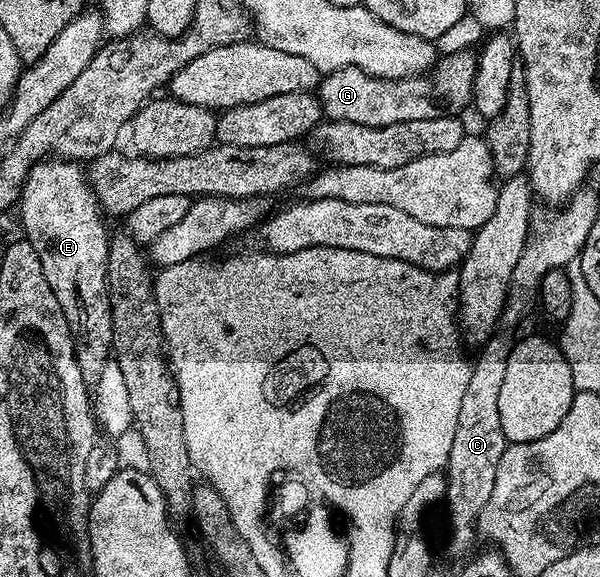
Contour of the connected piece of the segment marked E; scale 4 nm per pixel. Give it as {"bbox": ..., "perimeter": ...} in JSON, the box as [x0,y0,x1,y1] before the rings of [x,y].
{"bbox":[20,158,113,386],"perimeter":[[[60,158],[40,160],[29,171],[25,184],[21,187],[20,208],[21,224],[25,227],[24,239],[29,240],[31,246],[35,246],[35,254],[39,254],[39,266],[43,266],[43,278],[47,278],[47,286],[51,286],[69,323],[79,374],[83,376],[86,386],[95,386],[100,380],[104,364],[110,360],[113,351],[113,323],[107,278],[111,236],[110,233],[105,233],[106,221],[103,219],[101,208],[97,205],[95,194],[89,189],[89,181],[82,165]]]}

